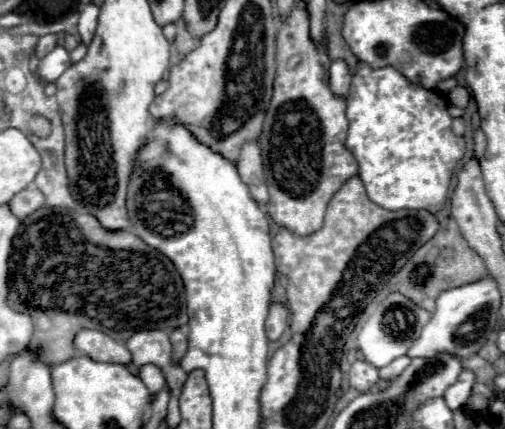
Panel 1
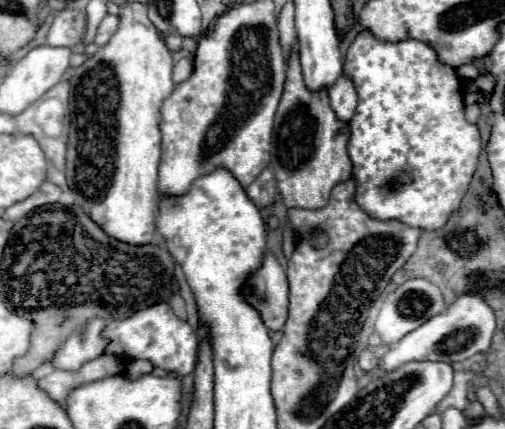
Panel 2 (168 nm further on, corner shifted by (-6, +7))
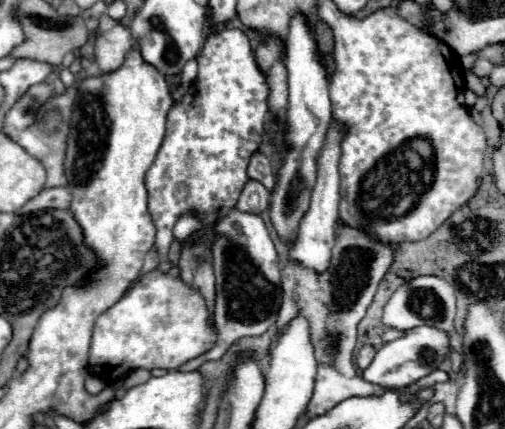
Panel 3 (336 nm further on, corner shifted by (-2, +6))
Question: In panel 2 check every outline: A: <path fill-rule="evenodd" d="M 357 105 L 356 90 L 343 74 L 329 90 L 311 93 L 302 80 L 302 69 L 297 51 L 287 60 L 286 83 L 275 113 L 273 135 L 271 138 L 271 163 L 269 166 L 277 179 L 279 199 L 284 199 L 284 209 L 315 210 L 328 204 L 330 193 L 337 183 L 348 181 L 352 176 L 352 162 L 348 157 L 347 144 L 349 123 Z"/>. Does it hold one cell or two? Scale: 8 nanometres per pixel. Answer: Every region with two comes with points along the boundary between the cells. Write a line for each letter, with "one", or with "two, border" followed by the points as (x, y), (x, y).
A: two, border (328, 90), (327, 97), (333, 114), (348, 126)

